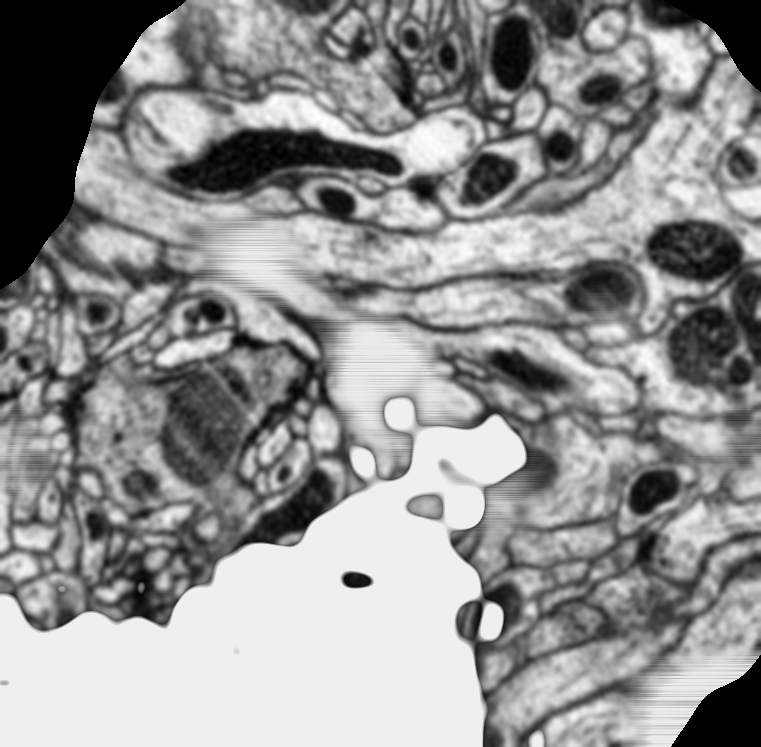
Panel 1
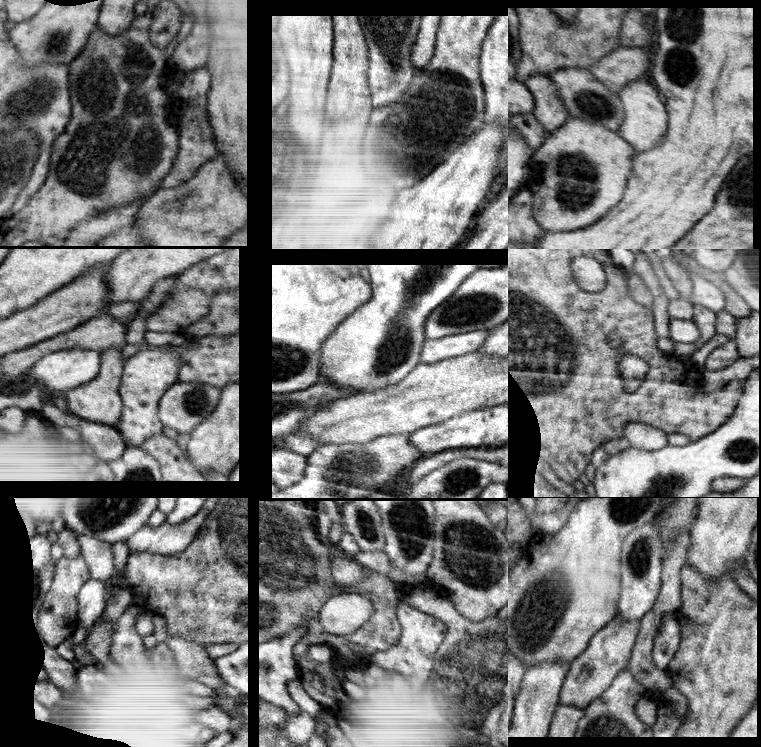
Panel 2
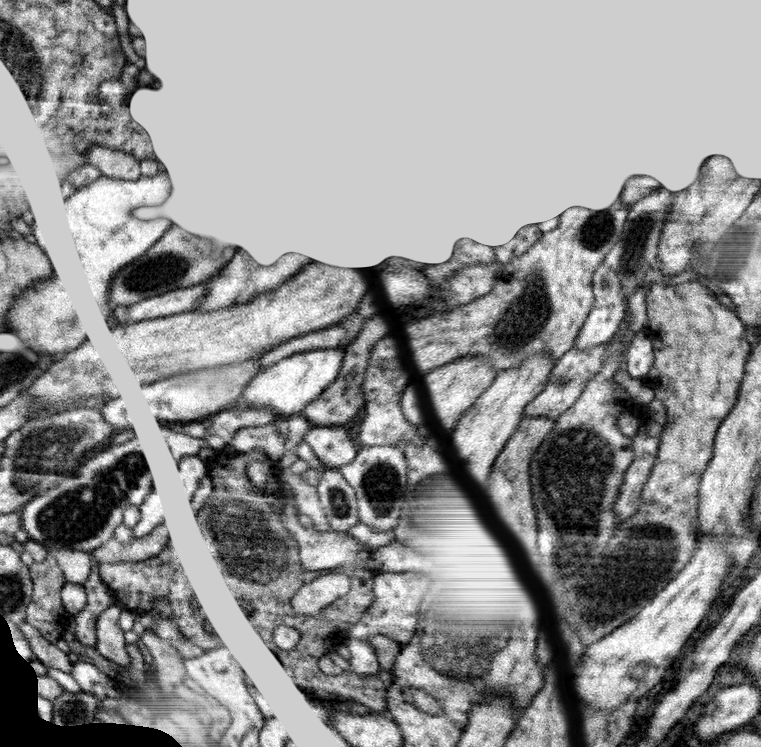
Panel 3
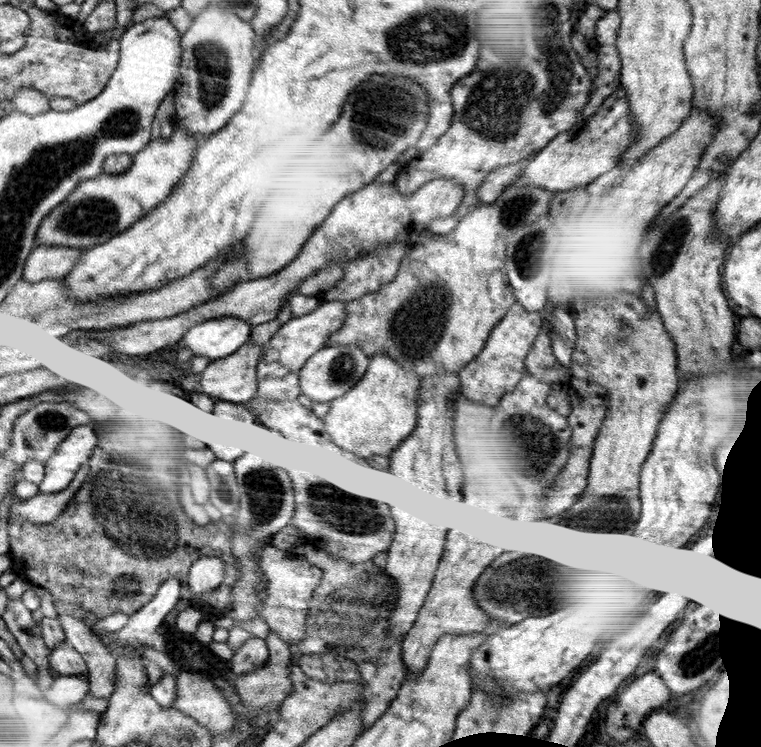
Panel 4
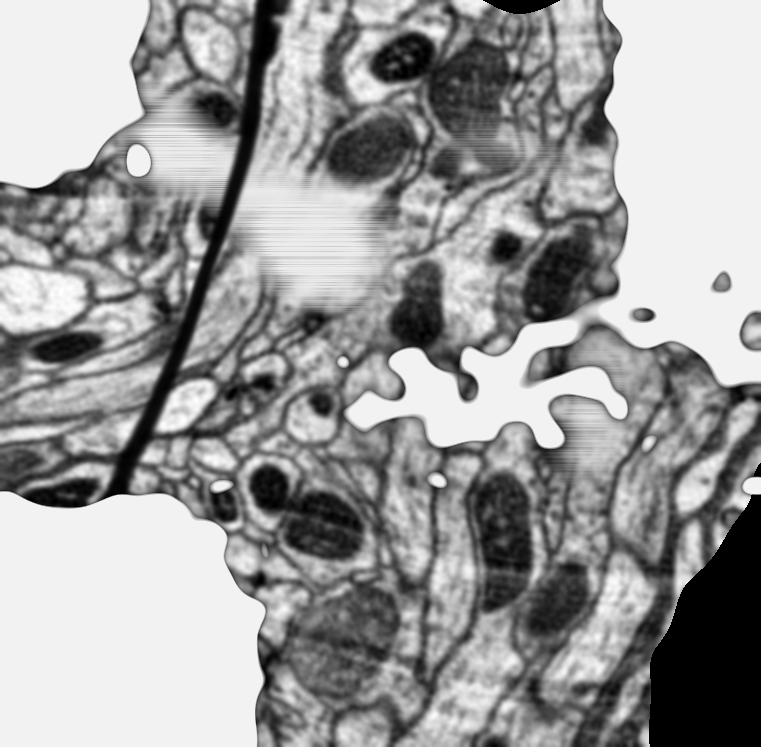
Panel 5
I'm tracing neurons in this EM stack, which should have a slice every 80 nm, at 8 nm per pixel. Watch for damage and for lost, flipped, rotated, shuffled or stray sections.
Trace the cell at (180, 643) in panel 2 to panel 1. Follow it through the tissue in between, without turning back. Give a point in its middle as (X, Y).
(66, 554)

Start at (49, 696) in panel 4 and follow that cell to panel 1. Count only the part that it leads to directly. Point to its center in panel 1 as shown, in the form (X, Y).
(39, 537)

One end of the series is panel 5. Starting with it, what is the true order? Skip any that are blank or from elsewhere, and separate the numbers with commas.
5, 3, 2, 4, 1

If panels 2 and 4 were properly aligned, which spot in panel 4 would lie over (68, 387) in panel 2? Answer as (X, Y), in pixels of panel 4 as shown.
(204, 362)

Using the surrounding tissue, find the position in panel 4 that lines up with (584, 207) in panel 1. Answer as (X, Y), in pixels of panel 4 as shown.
(305, 42)

